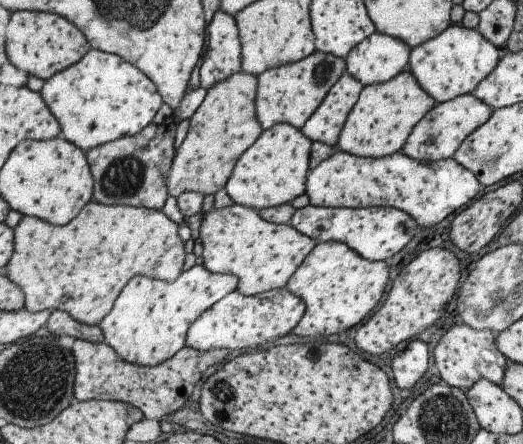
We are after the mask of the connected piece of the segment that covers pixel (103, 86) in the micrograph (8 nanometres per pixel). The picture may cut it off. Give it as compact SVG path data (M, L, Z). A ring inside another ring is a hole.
M94 49L86 53L78 63L45 80L40 94L61 125L62 137L84 152L124 136L139 134L146 126L152 124L152 119L163 102L156 84L147 78L145 73L130 62L124 61L119 55Z

